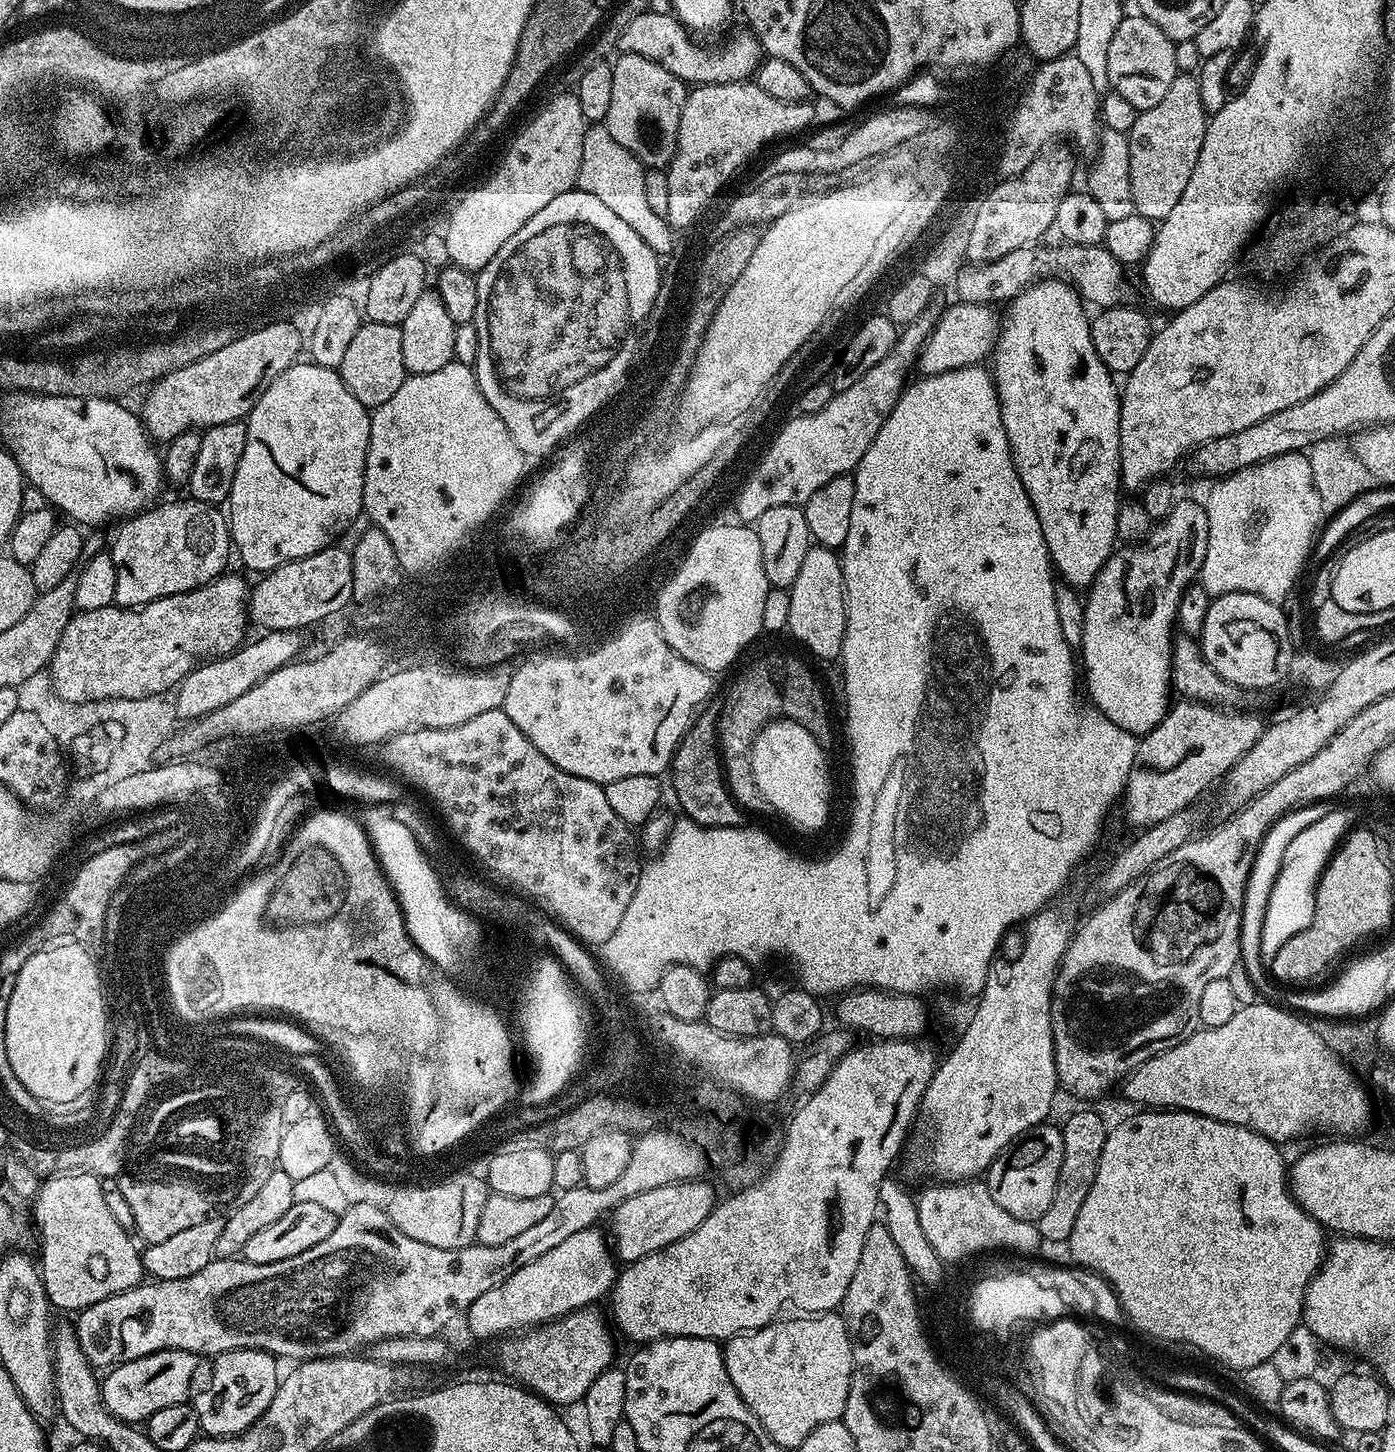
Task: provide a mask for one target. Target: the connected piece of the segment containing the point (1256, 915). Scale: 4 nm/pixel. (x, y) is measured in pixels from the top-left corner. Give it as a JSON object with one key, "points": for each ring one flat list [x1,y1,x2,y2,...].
{"points":[[1328,802,1308,804,1305,808,1295,808,1293,812,1288,812,1282,818,1278,818,1278,822,1274,822,1274,826,1270,826,1266,838,1262,838,1262,846,1258,846,1258,854,1252,863,1244,891,1244,909,1240,919,1239,958,1239,963,1244,966,1246,974,1257,986,1263,986,1267,980,1270,980,1269,973,1266,971,1265,957,1260,954,1260,943,1262,942,1262,922,1266,914,1266,906,1270,902,1270,890,1274,890,1274,882,1278,878,1278,870,1282,866,1282,854,1286,854,1286,846,1290,846,1290,842,1294,842,1294,838,1298,838,1298,834,1302,834,1302,830,1306,830,1306,826,1314,826,1314,822,1318,822,1318,818,1326,818,1326,814,1330,814,1332,810,1333,805]]}

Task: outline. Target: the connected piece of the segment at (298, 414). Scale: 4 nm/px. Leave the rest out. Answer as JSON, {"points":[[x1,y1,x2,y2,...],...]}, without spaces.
{"points":[[296,362,285,369,283,373,268,388,260,393,256,405,246,417,246,450,242,450,242,462,238,462,238,470,234,474,234,486,226,501,226,516,230,521,230,540,234,545,234,552,240,555,240,560,255,574,272,572,291,560,301,560,310,554,318,554,323,548,333,543,335,536,340,536,364,511,364,467,366,454,370,442,370,422,372,417,369,409,364,407,354,394,344,385,339,371,335,368,318,366,311,362]]}

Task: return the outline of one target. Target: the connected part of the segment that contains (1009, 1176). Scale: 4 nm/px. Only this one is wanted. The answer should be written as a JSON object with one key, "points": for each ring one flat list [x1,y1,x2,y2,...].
{"points":[[1052,1122,1035,1124,1009,1144,986,1173,986,1183,994,1202,1002,1210,1014,1214,1014,1218,1033,1222,1046,1214,1050,1202,1054,1202,1054,1190,1058,1190,1058,1170,1062,1170,1062,1131]]}

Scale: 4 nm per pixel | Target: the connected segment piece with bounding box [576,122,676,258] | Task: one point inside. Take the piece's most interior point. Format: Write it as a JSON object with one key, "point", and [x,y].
{"point":[610,172]}

